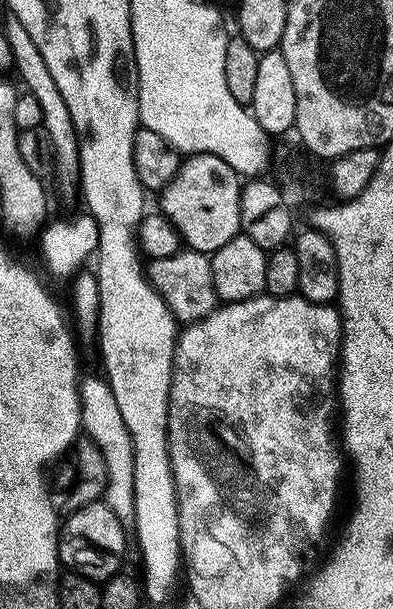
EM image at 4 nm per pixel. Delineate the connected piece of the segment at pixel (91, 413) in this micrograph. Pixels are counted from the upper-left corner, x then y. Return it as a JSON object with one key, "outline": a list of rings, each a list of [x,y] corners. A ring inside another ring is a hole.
{"outline":[[[84,378],[80,384],[82,395],[81,415],[83,416],[83,433],[86,440],[97,443],[101,447],[101,455],[105,455],[105,467],[109,467],[109,483],[105,498],[109,507],[117,511],[124,523],[135,519],[135,448],[129,435],[129,427],[125,427],[125,419],[118,408],[117,399],[113,396],[111,386],[104,378]]]}

